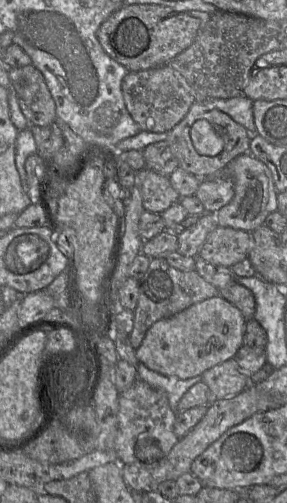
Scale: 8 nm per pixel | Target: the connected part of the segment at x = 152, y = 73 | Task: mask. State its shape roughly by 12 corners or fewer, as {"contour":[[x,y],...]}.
{"contour":[[169,65],[128,72],[122,94],[141,131],[169,132],[197,101]]}

